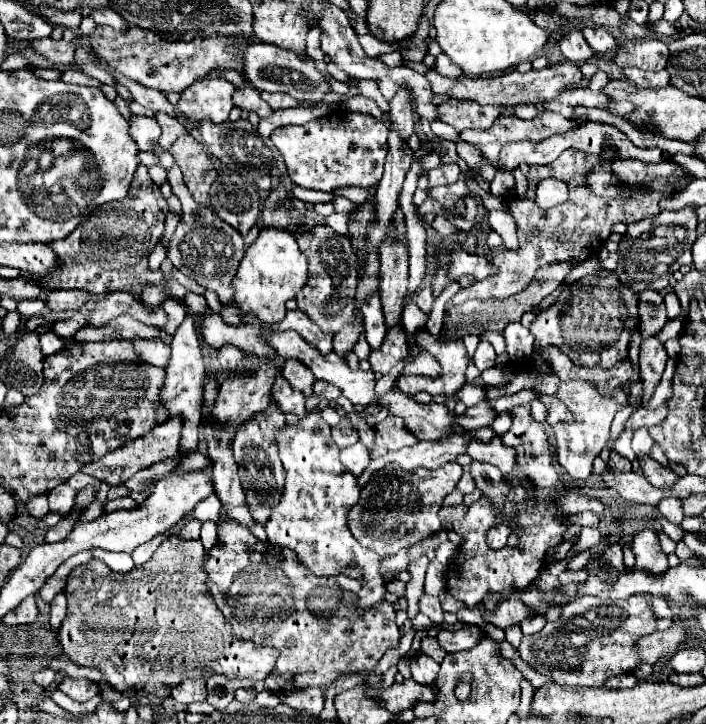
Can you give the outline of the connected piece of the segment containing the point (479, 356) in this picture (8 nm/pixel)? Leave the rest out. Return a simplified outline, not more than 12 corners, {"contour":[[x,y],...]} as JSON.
{"contour":[[480,341],[474,365],[484,371],[494,367],[496,353],[488,341]]}

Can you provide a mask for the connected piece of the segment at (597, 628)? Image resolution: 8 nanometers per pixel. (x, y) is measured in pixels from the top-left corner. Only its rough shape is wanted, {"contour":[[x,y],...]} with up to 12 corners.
{"contour":[[644,595],[580,597],[518,653],[558,685],[604,687],[656,631]]}

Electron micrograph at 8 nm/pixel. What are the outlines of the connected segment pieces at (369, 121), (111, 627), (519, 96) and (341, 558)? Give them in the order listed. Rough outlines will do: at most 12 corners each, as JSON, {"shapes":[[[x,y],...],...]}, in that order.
{"shapes":[[[334,111],[270,141],[296,185],[374,187],[388,127]],[[200,539],[146,565],[74,567],[64,655],[120,693],[186,677],[264,681]],[[574,63],[496,77],[426,73],[436,95],[516,107],[582,79]],[[314,411],[276,431],[286,467],[266,523],[314,575],[354,563],[346,605],[384,601],[380,557],[348,529],[360,497]]]}

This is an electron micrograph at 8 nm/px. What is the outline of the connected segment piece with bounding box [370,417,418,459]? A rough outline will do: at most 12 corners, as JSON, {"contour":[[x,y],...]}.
{"contour":[[398,417],[374,425],[370,459],[414,445],[416,435]]}

